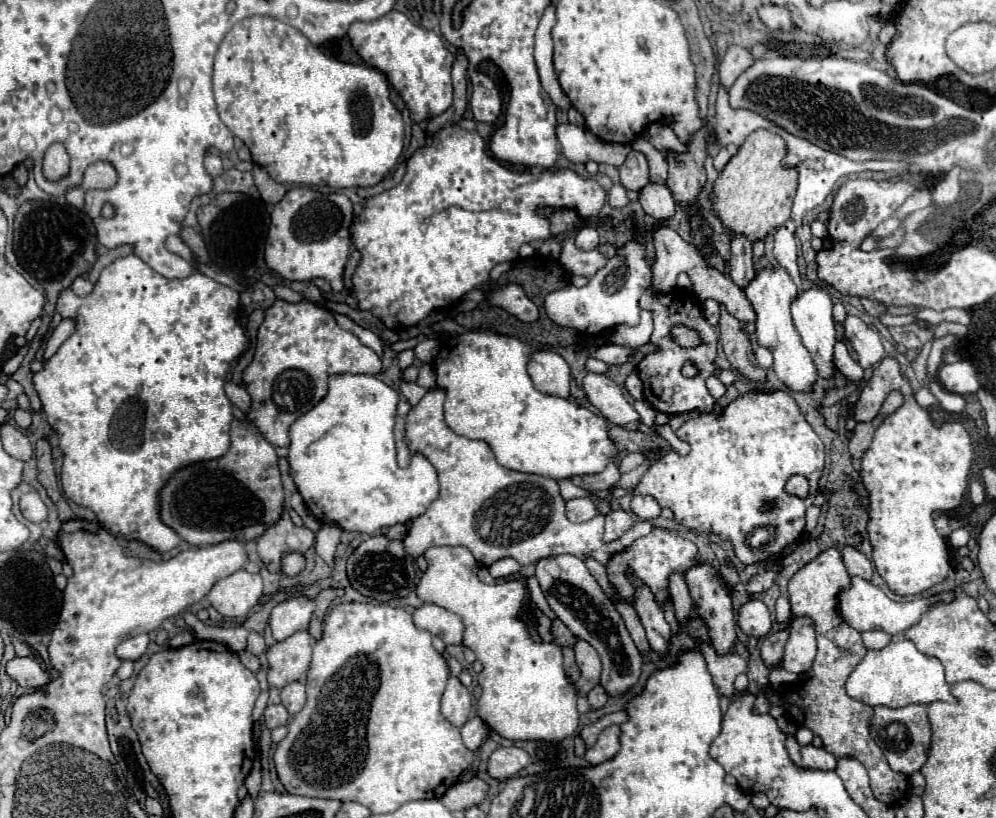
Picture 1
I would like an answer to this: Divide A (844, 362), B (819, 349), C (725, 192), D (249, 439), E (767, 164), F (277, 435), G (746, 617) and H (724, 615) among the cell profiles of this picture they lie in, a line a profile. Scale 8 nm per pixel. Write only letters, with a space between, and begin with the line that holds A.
A
B
C E
D
F
G
H

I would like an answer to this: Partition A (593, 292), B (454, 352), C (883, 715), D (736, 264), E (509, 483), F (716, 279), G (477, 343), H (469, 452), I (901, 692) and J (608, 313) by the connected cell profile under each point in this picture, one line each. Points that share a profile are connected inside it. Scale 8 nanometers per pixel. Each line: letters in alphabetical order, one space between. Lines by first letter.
A J
B G
C
D
E H
F
I

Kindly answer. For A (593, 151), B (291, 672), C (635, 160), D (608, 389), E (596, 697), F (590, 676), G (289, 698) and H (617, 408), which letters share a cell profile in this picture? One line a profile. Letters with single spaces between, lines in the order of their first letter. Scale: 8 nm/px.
A
B
C
D H
E
F
G

